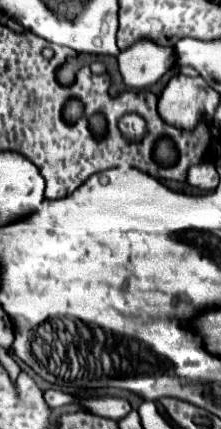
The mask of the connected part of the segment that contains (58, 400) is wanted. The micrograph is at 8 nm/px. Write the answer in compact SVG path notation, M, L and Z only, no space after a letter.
M47 390L45 392L45 400L51 408L61 408L61 406L67 406L67 404L73 404L75 402L75 396L73 394L63 394L61 390Z

